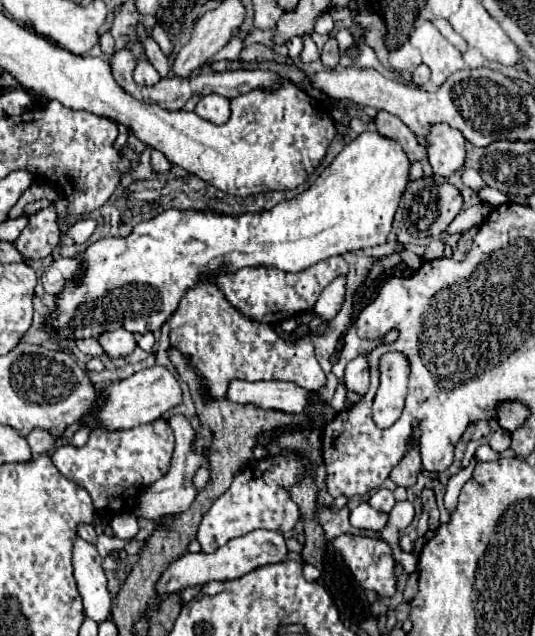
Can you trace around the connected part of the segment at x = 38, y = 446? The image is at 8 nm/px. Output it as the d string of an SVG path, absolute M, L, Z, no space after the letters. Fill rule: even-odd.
M32 431L28 437L26 437L30 449L34 455L42 455L42 453L48 453L48 449L52 449L52 445L56 443L56 439L52 439L52 435L48 435L48 431Z

